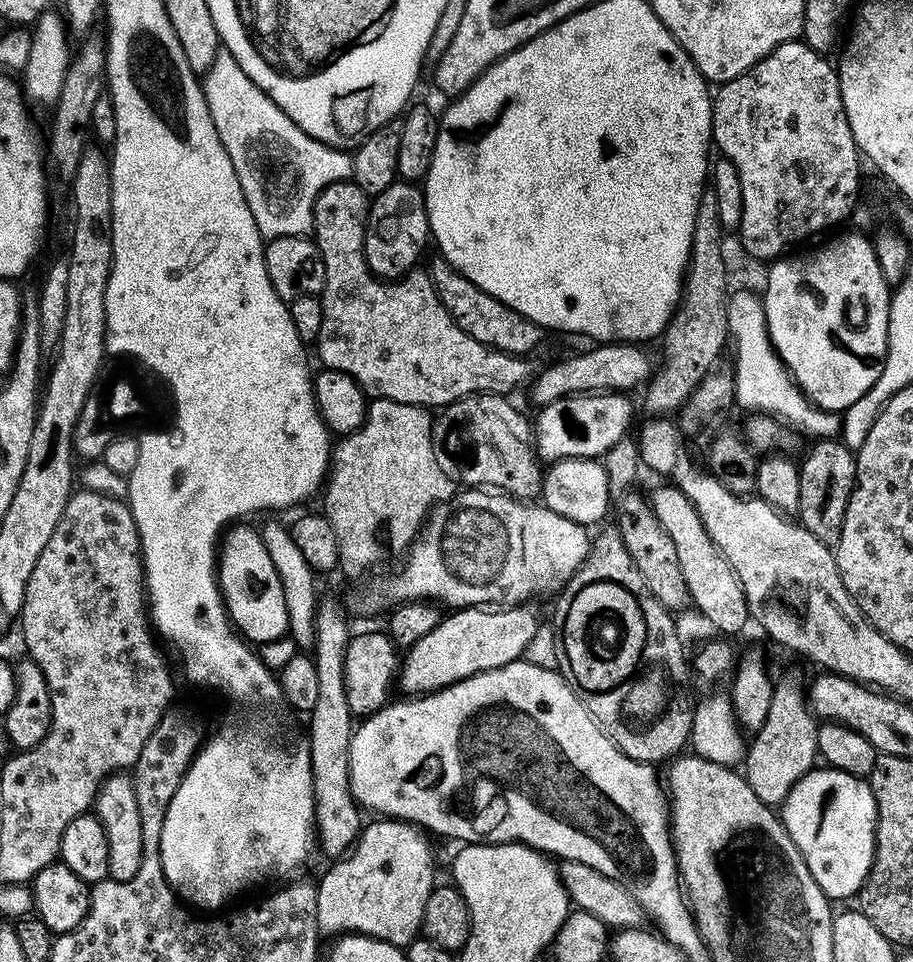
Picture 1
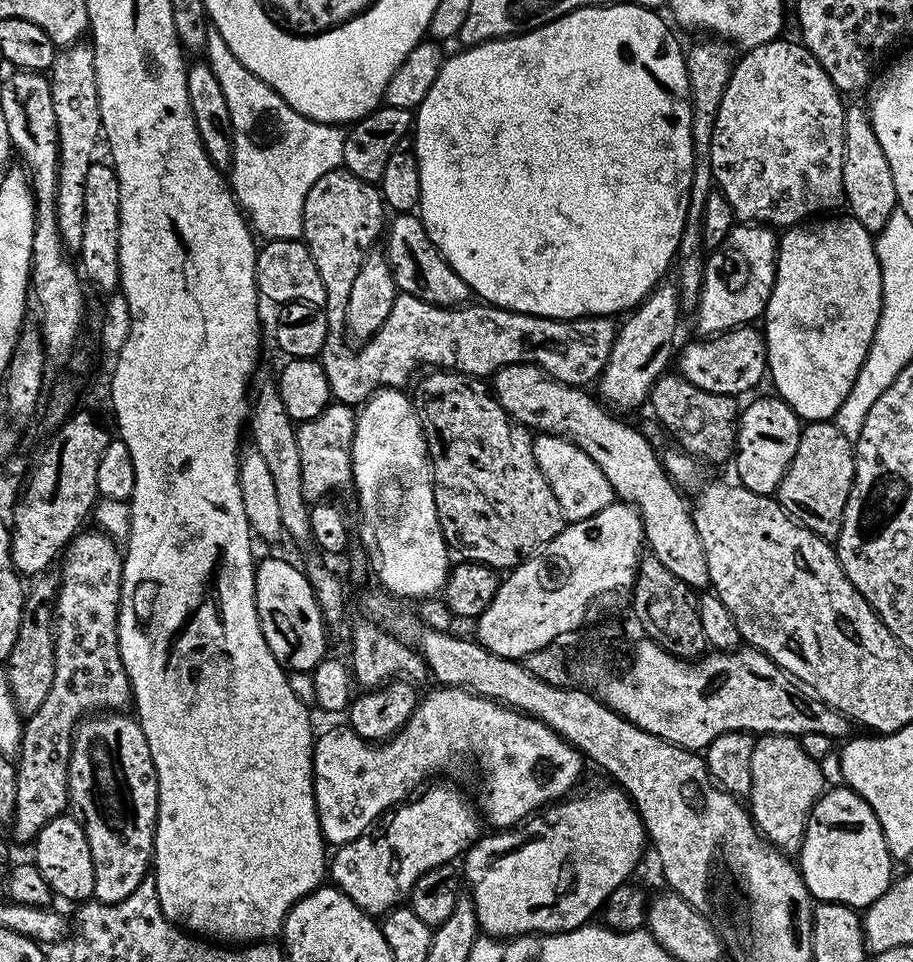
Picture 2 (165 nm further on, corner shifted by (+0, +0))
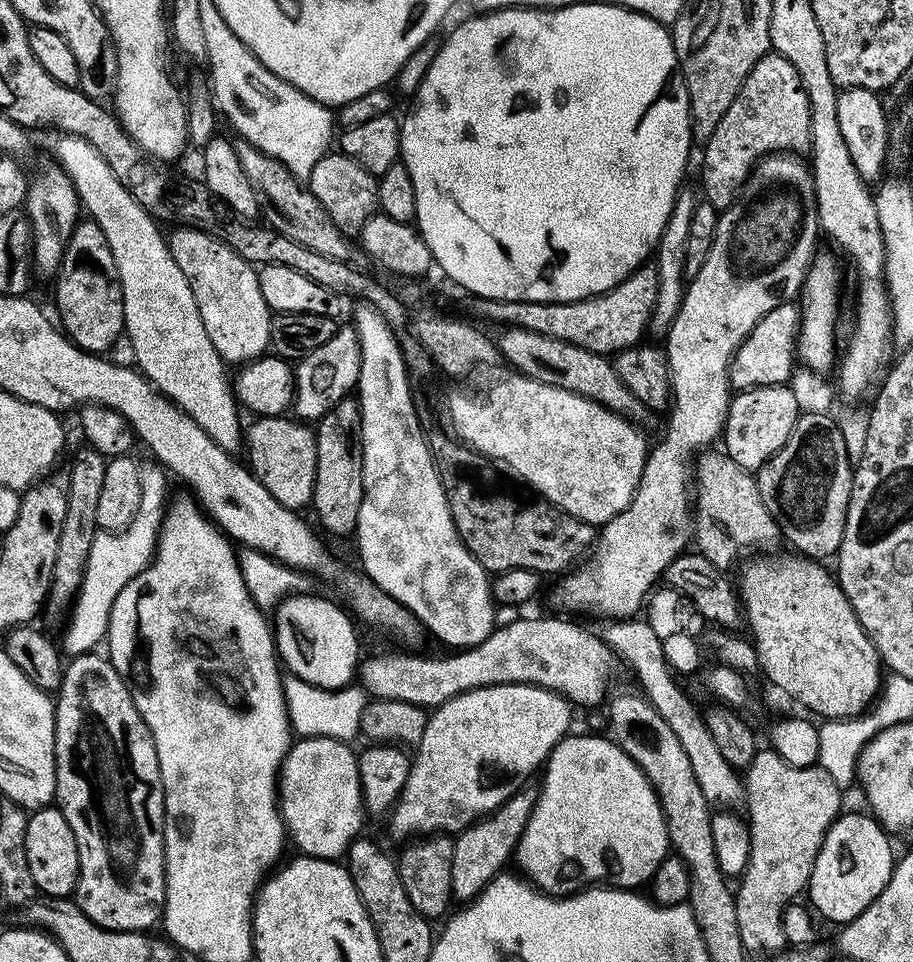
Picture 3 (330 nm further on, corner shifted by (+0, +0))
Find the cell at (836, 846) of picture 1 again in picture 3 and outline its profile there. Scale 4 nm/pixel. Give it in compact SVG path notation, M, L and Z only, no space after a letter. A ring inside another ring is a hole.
M847 812L837 816L830 826L818 850L806 889L806 896L812 899L811 907L826 919L833 920L836 926L849 924L858 918L858 914L862 914L862 910L882 894L894 867L889 833L871 815Z

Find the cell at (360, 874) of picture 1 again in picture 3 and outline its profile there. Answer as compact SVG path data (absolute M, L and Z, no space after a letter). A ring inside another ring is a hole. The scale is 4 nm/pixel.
M533 684L475 688L441 704L429 715L426 730L411 757L412 769L406 778L406 786L402 786L400 798L391 810L393 838L407 841L417 834L459 834L504 804L518 791L519 780L530 775L536 767L537 771L557 742L569 735L572 711L573 705L565 696Z

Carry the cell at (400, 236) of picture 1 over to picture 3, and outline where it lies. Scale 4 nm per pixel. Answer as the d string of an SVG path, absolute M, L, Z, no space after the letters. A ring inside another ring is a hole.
M337 327L334 338L306 354L295 365L296 394L294 412L305 422L318 422L337 402L345 399L348 392L360 383L360 339L355 327Z

